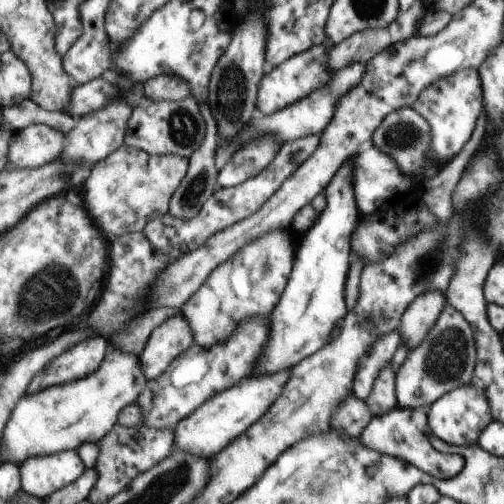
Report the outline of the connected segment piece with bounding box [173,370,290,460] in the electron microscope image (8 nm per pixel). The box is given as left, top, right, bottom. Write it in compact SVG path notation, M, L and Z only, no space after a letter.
M280 370L270 376L254 376L238 382L236 386L224 390L223 393L215 394L210 401L199 406L190 417L180 421L178 428L173 429L174 446L182 450L184 454L192 454L198 458L211 459L238 440L243 433L246 433L255 422L268 412L272 402L282 394L286 382L290 378L290 370Z

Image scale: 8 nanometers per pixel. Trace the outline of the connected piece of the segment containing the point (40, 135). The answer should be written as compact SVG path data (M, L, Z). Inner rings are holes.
M48 124L14 129L8 145L8 169L40 168L62 154L66 133Z

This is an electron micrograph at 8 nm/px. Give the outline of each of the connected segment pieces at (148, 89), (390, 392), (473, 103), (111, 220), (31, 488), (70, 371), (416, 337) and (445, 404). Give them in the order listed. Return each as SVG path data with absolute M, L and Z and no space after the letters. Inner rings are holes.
M155 76L142 84L145 99L152 102L182 101L191 96L191 86L178 76Z
M392 360L382 366L370 396L365 400L366 406L370 409L370 414L373 417L384 416L397 407L395 395L396 373L392 366Z
M476 68L458 70L450 76L440 78L420 92L420 96L412 107L430 126L432 156L435 162L441 165L448 163L454 156L460 154L460 150L464 148L464 144L470 140L472 133L476 130L476 124L480 124L483 86L479 70Z
M124 144L80 177L80 180L86 178L84 208L106 238L116 238L136 230L140 232L151 221L170 212L171 198L187 176L189 168L189 158L172 154L151 155Z
M79 449L27 458L19 465L22 472L21 490L44 499L71 485L86 469Z
M92 338L88 342L78 342L58 358L54 358L46 368L40 370L31 380L26 393L40 393L50 386L62 385L87 377L96 372L104 358L104 338Z
M424 292L408 307L401 322L400 334L408 351L420 346L444 310L446 298L440 292Z
M472 384L462 385L444 394L442 398L429 406L429 432L449 445L470 446L478 442L482 431L493 421L490 412L490 403L482 392L476 390Z

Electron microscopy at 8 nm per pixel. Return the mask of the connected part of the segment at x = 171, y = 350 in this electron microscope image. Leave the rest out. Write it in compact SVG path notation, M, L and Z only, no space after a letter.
M184 314L180 316L172 316L166 322L162 322L158 328L152 330L152 334L148 337L148 342L138 354L140 358L140 366L144 368L144 374L147 375L148 381L154 382L160 374L164 374L166 369L170 368L172 362L184 354L194 344L194 331L191 329L189 322L184 320Z

